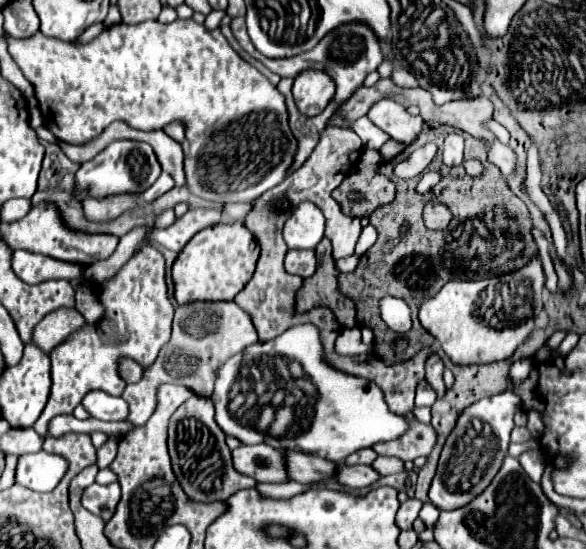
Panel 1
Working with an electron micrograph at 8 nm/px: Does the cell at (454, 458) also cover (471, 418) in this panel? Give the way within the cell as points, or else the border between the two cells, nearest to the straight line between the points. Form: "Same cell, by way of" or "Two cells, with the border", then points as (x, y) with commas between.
Same cell, by way of (458, 437)

